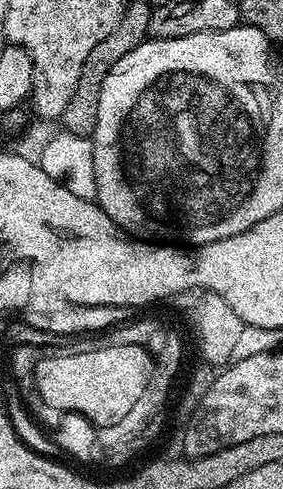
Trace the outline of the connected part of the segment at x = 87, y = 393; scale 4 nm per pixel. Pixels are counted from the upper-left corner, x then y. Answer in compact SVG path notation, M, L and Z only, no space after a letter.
M125 342L110 348L92 349L92 353L81 353L74 357L47 354L35 365L36 390L38 397L52 410L80 414L87 424L95 428L114 429L143 396L153 365L150 352L141 342Z

